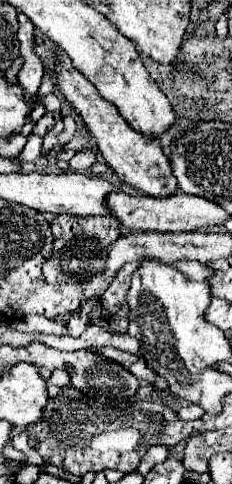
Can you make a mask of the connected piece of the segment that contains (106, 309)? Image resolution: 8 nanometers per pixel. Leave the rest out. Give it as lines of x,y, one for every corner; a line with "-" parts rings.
139,262
125,264
117,274
111,286
97,298
89,312
89,322
101,326
111,334
127,334
129,322
129,304
127,290
131,284
133,272
139,268

